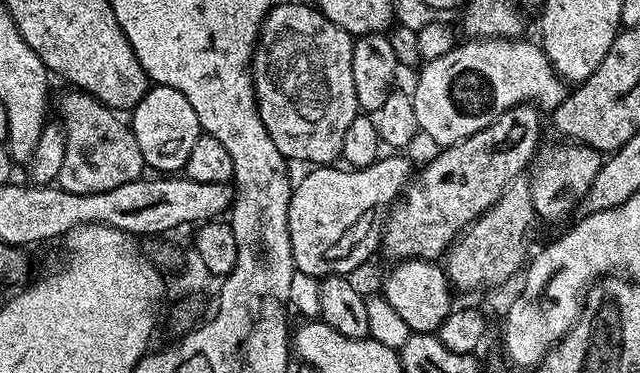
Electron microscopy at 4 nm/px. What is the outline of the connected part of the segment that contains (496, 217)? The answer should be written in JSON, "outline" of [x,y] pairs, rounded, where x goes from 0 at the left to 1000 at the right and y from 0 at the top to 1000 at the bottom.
{"outline":[[[822,477],[802,483],[773,547],[738,592],[714,643],[703,657],[695,689],[697,743],[705,764],[722,783],[745,772],[772,772],[817,727],[825,697],[822,651],[828,643],[828,609],[838,601],[831,552],[831,509]]]}

